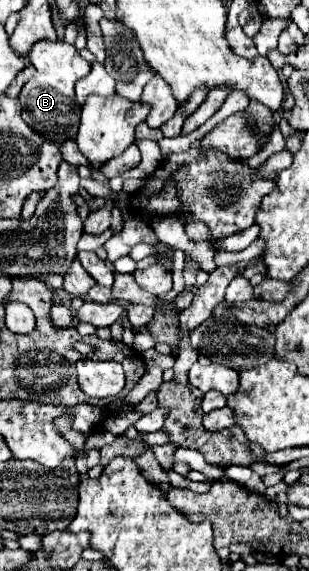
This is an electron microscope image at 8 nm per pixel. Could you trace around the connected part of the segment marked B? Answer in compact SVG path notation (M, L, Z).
M41 39L29 51L29 61L35 67L35 75L23 85L19 101L23 105L23 121L33 127L41 137L55 143L63 143L77 135L79 127L79 105L75 101L75 83L91 71L89 61L85 61L79 51L65 41Z

